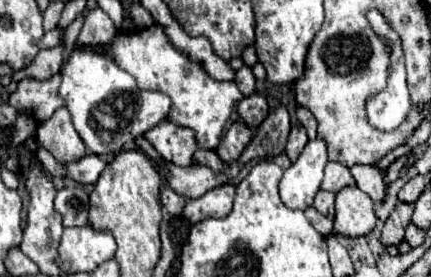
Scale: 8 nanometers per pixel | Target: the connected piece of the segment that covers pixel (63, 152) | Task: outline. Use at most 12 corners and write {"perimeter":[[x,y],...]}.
{"perimeter":[[67,107],[37,127],[37,141],[63,165],[87,155]]}

